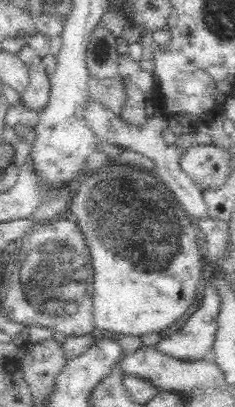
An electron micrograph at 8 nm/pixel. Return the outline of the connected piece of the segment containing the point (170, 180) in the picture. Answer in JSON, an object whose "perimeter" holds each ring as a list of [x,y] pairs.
{"perimeter":[[[87,92],[87,98],[85,99],[81,114],[82,119],[85,121],[86,125],[90,127],[92,134],[97,140],[125,146],[129,150],[140,152],[140,154],[150,158],[156,165],[155,174],[165,186],[175,194],[176,200],[182,205],[182,208],[191,219],[194,217],[200,218],[200,216],[207,216],[203,191],[195,186],[193,181],[181,168],[181,158],[185,155],[185,152],[190,147],[196,145],[196,143],[188,143],[184,146],[168,146],[162,137],[162,132],[168,130],[168,120],[161,112],[155,114],[152,120],[144,124],[134,124],[122,119],[121,113],[116,113],[116,111],[112,110],[112,107],[100,103],[96,97],[92,97],[90,92]]]}

